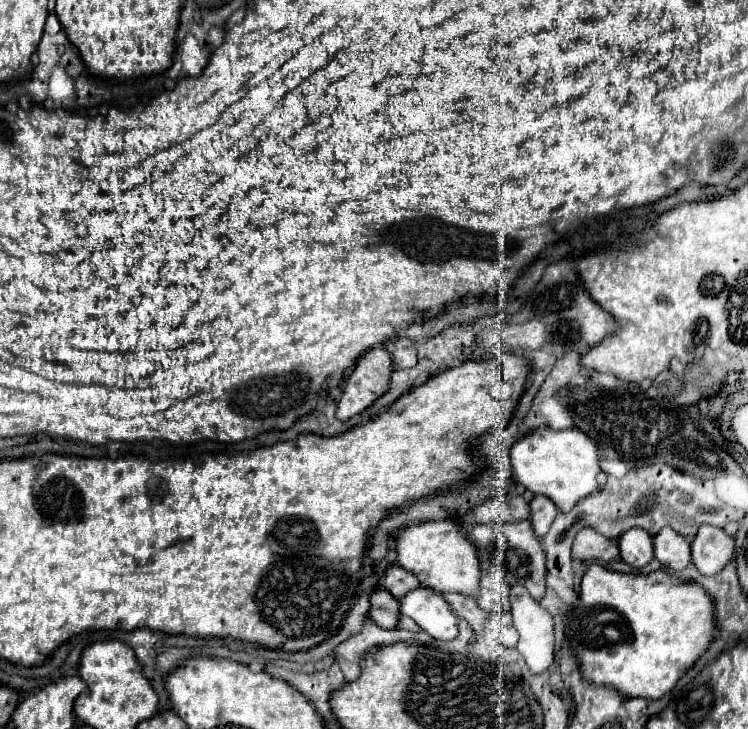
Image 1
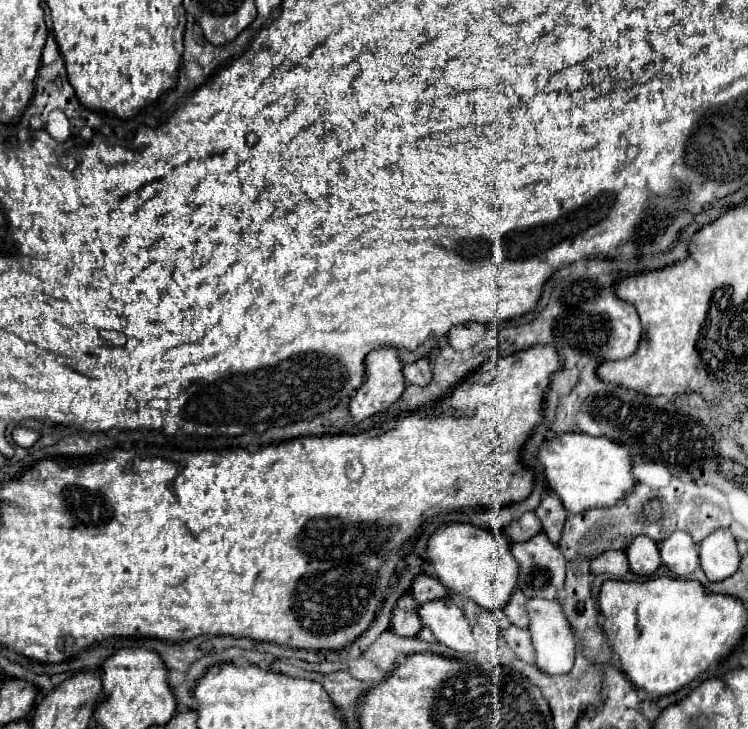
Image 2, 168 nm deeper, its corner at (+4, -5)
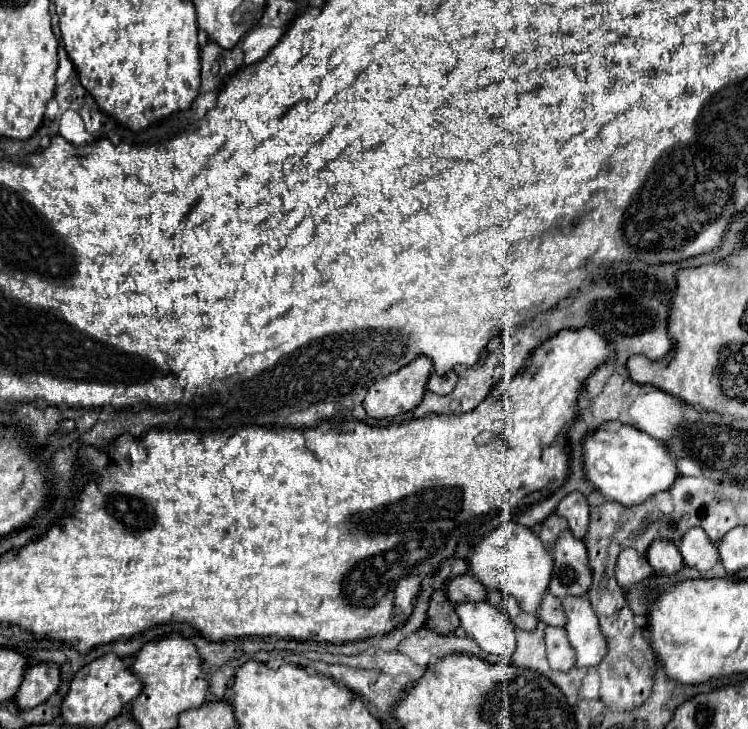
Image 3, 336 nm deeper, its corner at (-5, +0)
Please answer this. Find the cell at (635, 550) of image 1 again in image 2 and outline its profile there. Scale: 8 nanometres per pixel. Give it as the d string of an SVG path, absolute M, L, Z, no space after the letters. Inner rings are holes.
M639 535L635 537L629 547L625 549L631 571L637 575L653 575L659 565L661 565L661 555L659 555L659 547L653 539Z

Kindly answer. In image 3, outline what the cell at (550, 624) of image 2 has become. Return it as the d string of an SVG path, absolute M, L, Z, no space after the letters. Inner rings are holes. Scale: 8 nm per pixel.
M566 596L562 600L566 616L566 638L576 656L576 668L592 668L606 654L606 642L598 628L598 618L586 596Z

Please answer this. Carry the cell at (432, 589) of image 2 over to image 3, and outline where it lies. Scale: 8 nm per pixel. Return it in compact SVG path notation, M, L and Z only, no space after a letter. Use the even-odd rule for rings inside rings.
M462 574L462 576L454 576L446 582L444 586L446 598L452 604L458 602L482 602L486 600L486 590L484 586L470 574Z

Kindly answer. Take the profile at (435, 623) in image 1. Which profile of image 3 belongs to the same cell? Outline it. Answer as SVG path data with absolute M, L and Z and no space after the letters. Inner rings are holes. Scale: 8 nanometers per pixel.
M460 602L454 610L460 618L460 628L464 628L468 638L472 638L484 652L506 658L514 654L514 626L502 610L488 602Z

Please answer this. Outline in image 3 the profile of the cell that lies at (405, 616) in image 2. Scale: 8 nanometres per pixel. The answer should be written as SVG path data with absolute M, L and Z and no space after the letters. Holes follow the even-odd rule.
M436 590L430 596L426 628L436 634L452 634L458 628L458 616L454 614L454 606L442 590Z

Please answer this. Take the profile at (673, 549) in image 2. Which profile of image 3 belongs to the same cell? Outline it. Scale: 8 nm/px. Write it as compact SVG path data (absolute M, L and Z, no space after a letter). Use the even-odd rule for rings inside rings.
M698 526L690 528L680 542L680 554L684 558L684 564L690 568L696 568L700 572L708 572L718 562L718 550L716 544L712 544L706 536L706 532Z

